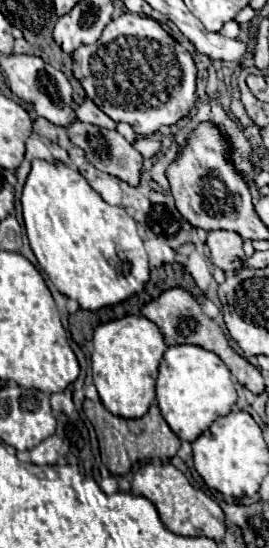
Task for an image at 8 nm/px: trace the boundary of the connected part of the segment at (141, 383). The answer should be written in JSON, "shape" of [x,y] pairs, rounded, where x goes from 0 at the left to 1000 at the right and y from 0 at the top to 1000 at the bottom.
{"shape":[[[457,577],[383,588],[346,606],[346,701],[390,745],[450,763],[524,763],[576,726],[584,668],[621,639],[591,599],[532,577]]]}

